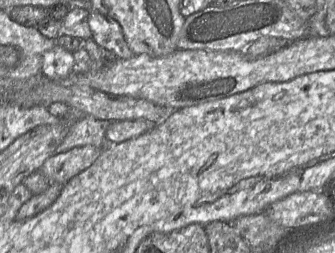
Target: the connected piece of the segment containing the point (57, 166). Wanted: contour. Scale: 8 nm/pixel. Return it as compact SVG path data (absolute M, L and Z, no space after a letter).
M92 145L72 148L60 154L53 154L45 160L40 170L50 183L64 185L71 178L91 166L100 156L103 148Z

